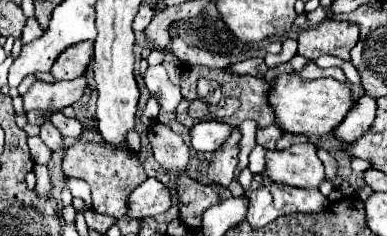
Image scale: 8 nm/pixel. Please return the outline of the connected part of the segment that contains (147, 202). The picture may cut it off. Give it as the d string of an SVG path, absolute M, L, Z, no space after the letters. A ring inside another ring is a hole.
M146 179L128 197L128 215L132 219L144 219L158 213L166 213L172 205L172 191L158 179Z

